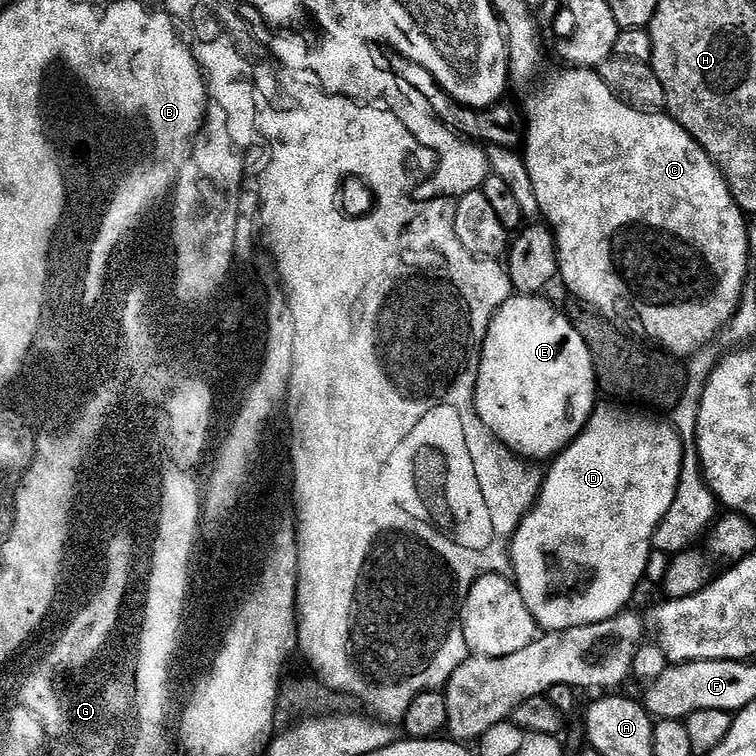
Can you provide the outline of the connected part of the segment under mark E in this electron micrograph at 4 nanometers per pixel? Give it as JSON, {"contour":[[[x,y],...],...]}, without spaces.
{"contour":[[[513,295],[502,307],[498,314],[494,316],[490,324],[490,330],[487,331],[487,337],[484,339],[483,350],[480,358],[479,378],[477,387],[486,398],[486,410],[484,409],[483,421],[492,432],[496,433],[497,438],[505,447],[509,448],[520,458],[529,458],[528,456],[549,456],[555,458],[568,447],[572,441],[577,440],[588,427],[588,421],[597,413],[597,406],[593,401],[593,373],[592,363],[589,359],[590,346],[586,346],[581,339],[577,328],[577,321],[566,313],[559,312],[546,298],[533,298],[531,295]]]}

